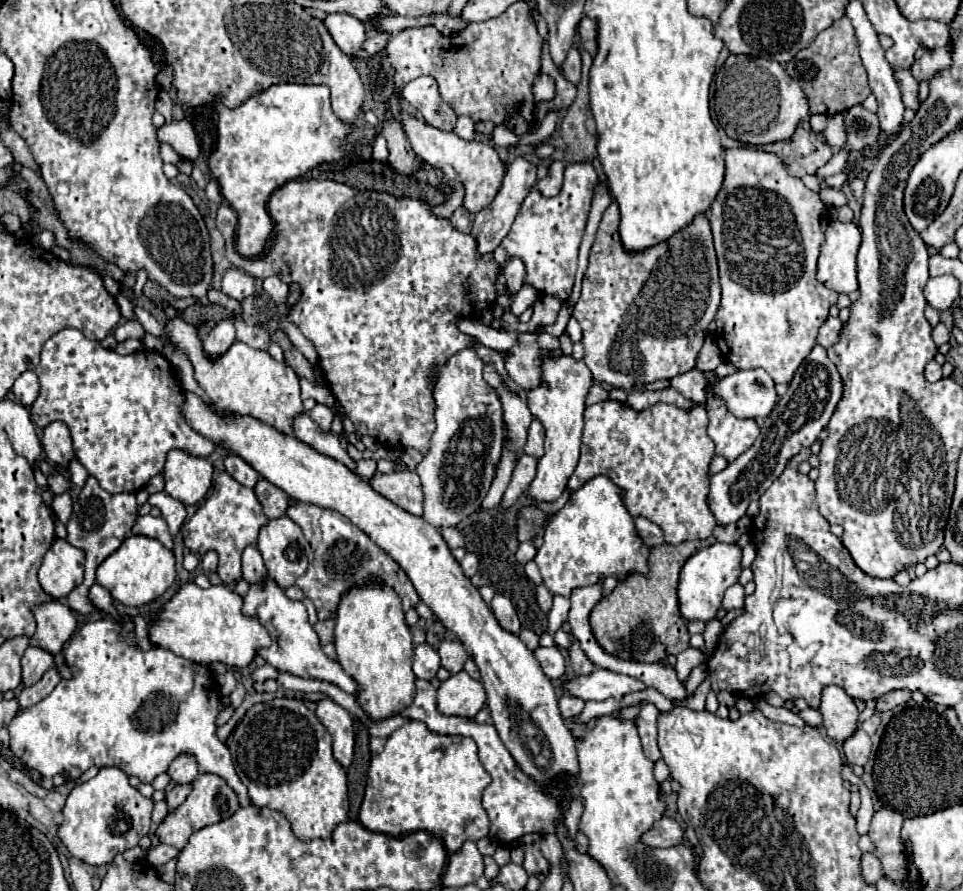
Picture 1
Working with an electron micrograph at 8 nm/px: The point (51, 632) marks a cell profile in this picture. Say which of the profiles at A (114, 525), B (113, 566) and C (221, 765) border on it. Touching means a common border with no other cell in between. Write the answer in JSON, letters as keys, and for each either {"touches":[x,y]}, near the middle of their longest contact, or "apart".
{"A":{"touches":[69,606]},"B":"apart","C":{"touches":[69,639]}}

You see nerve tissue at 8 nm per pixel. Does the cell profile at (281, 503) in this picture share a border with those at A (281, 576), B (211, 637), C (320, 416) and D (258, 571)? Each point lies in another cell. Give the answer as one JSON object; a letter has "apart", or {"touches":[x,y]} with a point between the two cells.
{"A":{"touches":[277,518]},"B":"apart","C":"apart","D":"apart"}

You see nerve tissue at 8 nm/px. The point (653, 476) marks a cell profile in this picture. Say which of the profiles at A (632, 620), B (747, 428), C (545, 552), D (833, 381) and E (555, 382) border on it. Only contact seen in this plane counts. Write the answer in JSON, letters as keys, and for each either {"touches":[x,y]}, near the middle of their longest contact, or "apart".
{"A":{"touches":[677,543]},"B":{"touches":[707,427]},"C":{"touches":[613,484]},"D":{"touches":[707,501]},"E":{"touches":[580,447]}}

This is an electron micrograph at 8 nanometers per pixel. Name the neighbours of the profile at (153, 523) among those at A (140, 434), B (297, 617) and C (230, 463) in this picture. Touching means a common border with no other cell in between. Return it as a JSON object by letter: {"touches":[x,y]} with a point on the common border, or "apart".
{"A":"apart","B":"apart","C":"apart"}

